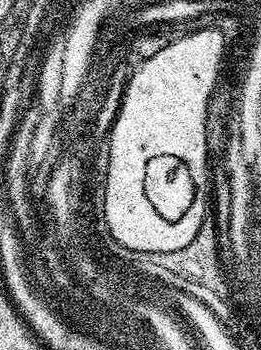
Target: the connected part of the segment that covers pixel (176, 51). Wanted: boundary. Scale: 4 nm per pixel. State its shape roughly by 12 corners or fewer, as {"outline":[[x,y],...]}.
{"outline":[[219,28],[159,46],[110,132],[104,214],[140,256],[209,218]]}

